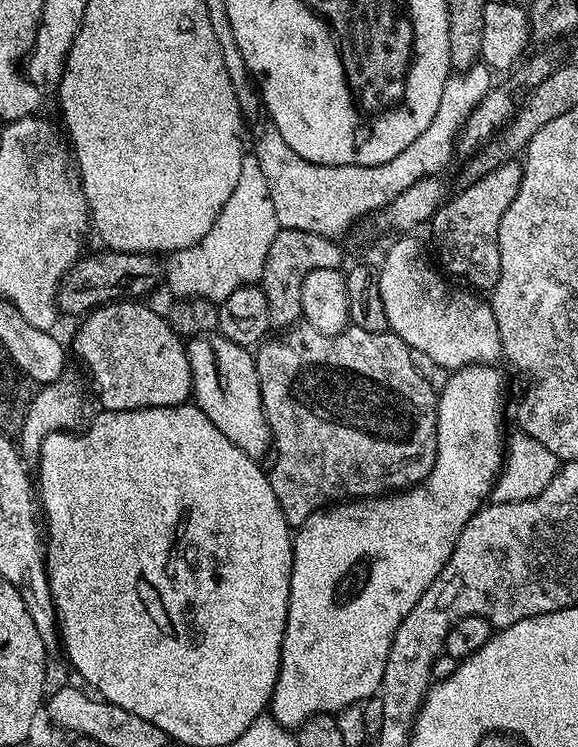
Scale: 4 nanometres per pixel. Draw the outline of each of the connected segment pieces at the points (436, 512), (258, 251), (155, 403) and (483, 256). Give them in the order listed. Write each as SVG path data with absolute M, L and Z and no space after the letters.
M471 364L465 368L455 369L451 373L452 376L444 384L444 389L441 387L438 392L438 399L436 401L436 461L430 470L430 474L425 478L421 484L415 484L413 488L401 490L395 494L381 494L371 498L353 498L347 502L337 502L326 508L319 508L314 514L310 514L310 518L306 518L306 522L299 525L295 529L294 539L292 542L292 577L290 578L290 602L288 603L288 617L286 618L286 630L282 638L282 654L280 655L280 673L276 679L276 685L272 691L272 699L270 701L270 715L276 719L281 726L289 730L295 730L301 724L306 723L312 716L323 716L325 714L340 714L344 709L359 705L361 702L368 699L369 696L375 696L380 691L380 683L382 682L382 674L386 670L386 654L390 654L390 642L394 642L394 634L398 630L398 626L402 626L402 622L406 618L406 614L410 614L410 610L414 610L414 606L418 602L418 598L422 598L422 594L426 594L426 590L434 582L434 578L438 578L438 574L442 574L442 570L446 566L446 562L450 558L450 554L454 554L454 546L458 542L458 538L462 534L462 530L470 522L470 518L479 510L483 508L486 501L492 495L492 486L496 482L497 475L504 462L504 453L506 451L506 436L500 433L500 427L504 424L504 412L500 407L504 404L504 376L499 372L499 367L490 364Z
M246 152L237 185L205 237L194 246L167 257L164 264L166 286L168 284L175 297L188 299L198 296L219 304L234 290L260 278L266 254L279 229L259 160L254 152Z
M121 298L110 304L101 304L100 307L92 309L91 312L87 313L87 315L85 315L83 319L79 321L79 324L81 323L80 329L77 330L76 337L74 337L72 340L73 350L76 351L78 355L80 355L81 362L84 363L86 367L88 367L88 376L90 379L92 379L93 389L91 388L91 391L94 393L94 396L94 391L96 391L96 396L98 399L100 399L101 404L99 407L110 412L133 412L134 410L138 410L139 408L177 408L179 404L185 403L185 401L187 401L192 395L192 375L190 374L190 362L188 361L188 349L186 347L185 341L181 338L180 335L176 333L176 331L174 331L171 326L168 325L167 319L165 319L165 317L161 315L161 313L159 316L159 314L156 313L154 309L147 308L146 305L140 303L144 302L137 302L135 299L132 298Z
M519 159L506 160L482 178L465 183L465 188L453 200L452 197L445 199L432 216L430 229L440 255L439 267L469 289L488 294L498 282L502 266L502 258L498 258L498 226L502 226L502 214L510 210L510 202L518 194L523 173Z

